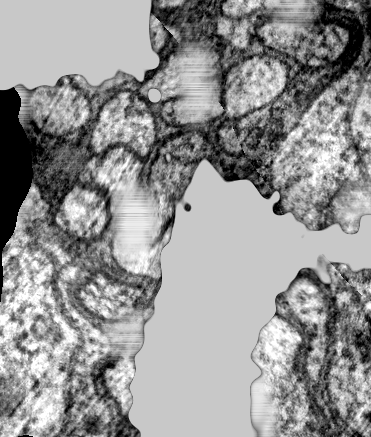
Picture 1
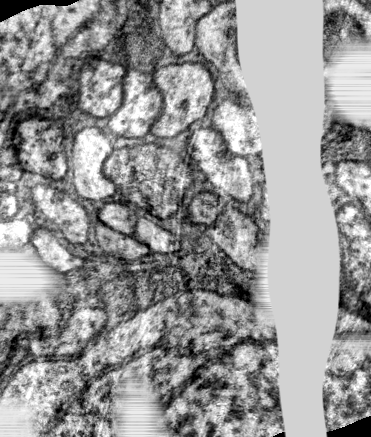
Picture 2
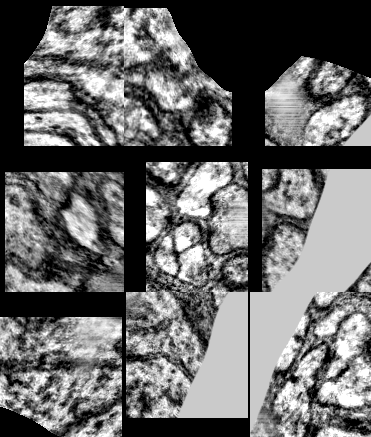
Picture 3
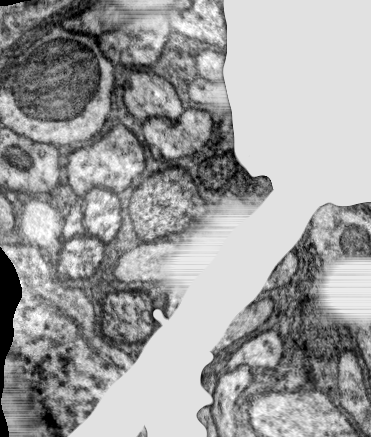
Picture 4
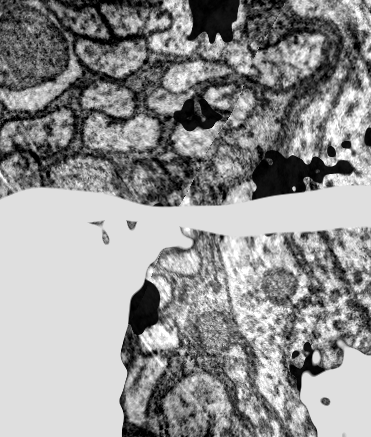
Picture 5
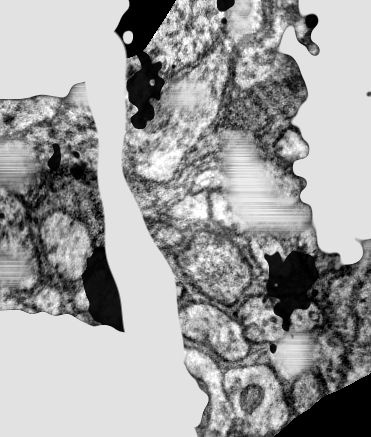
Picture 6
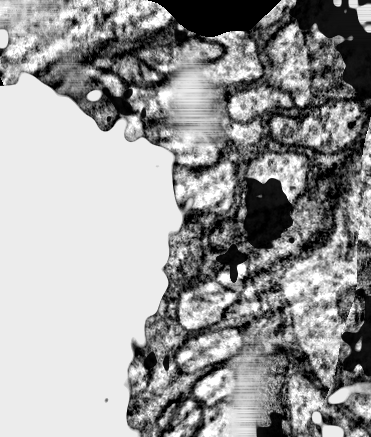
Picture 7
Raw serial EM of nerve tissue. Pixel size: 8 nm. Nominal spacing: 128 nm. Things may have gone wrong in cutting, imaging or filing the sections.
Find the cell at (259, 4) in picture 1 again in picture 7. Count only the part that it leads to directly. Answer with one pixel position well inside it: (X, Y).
(246, 105)

